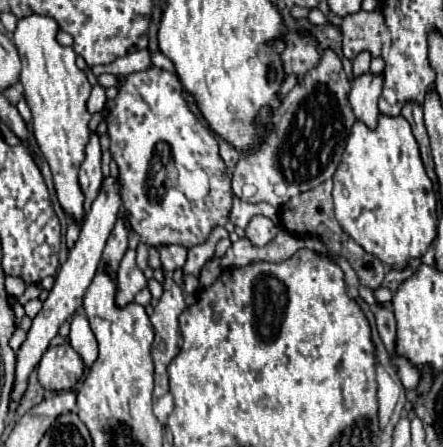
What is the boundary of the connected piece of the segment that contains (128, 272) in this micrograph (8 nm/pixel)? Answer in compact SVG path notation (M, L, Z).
M128 250L116 274L116 306L124 308L130 302L134 302L136 292L142 290L144 286L146 286L146 278L142 270L138 270L136 266L136 252Z

